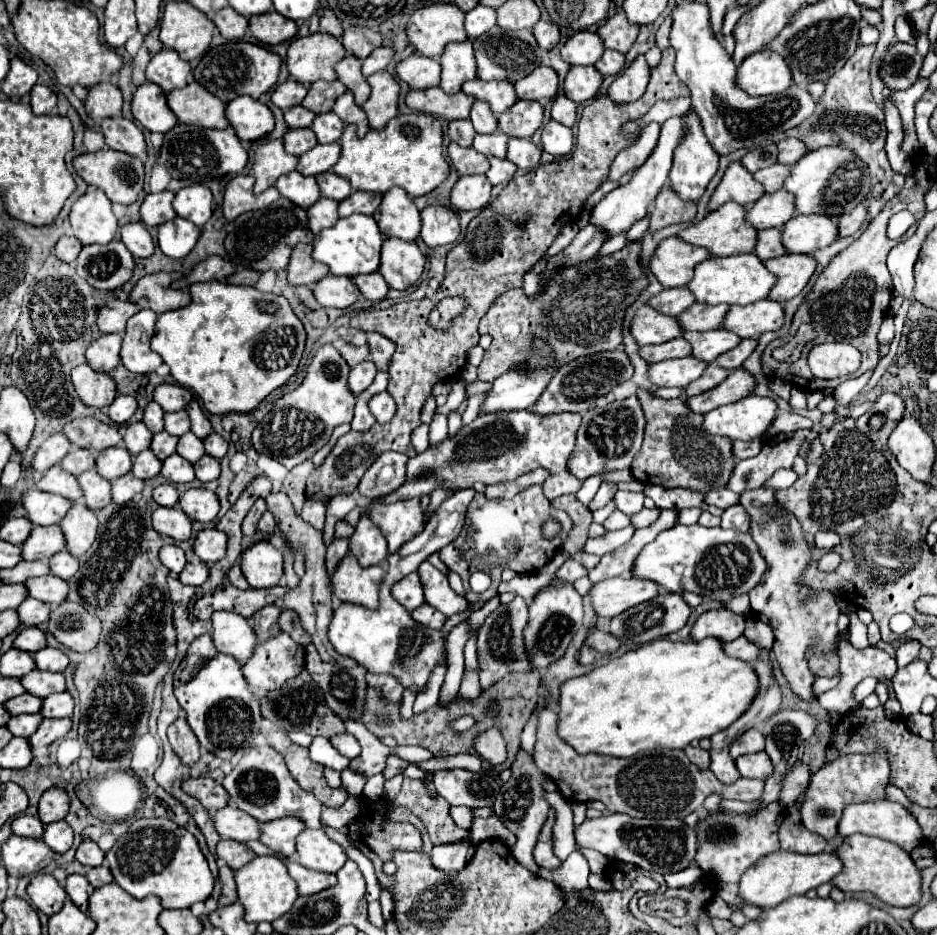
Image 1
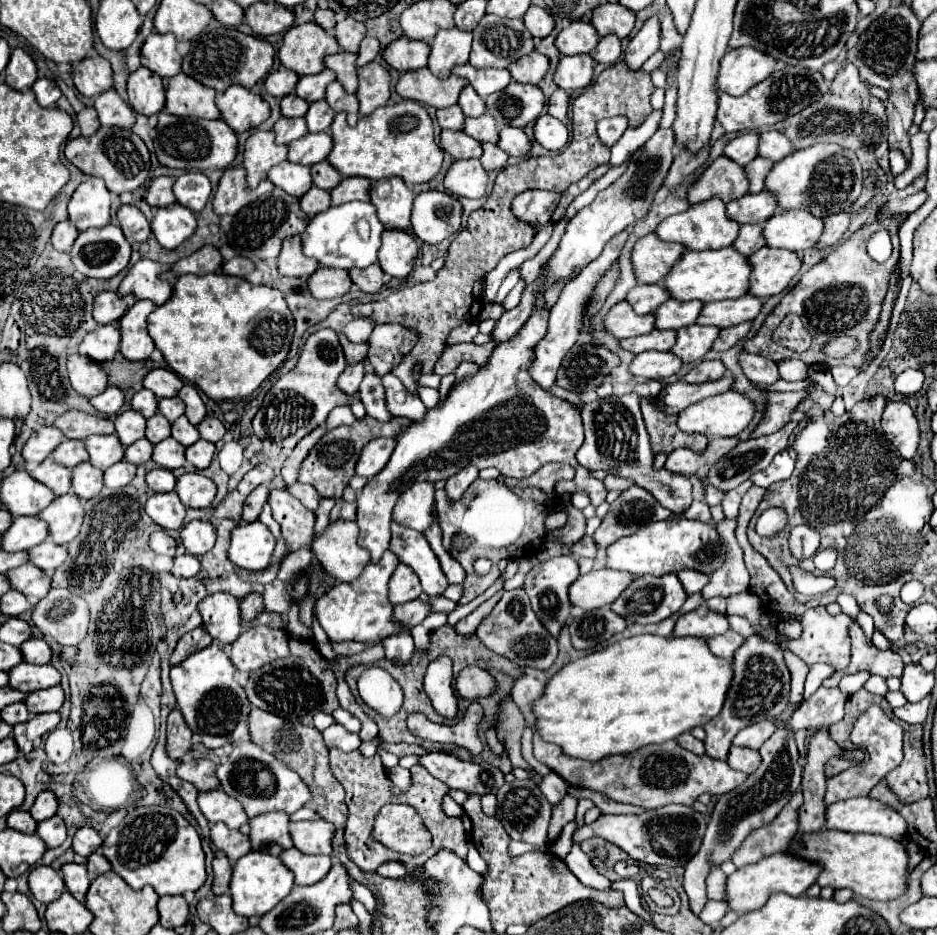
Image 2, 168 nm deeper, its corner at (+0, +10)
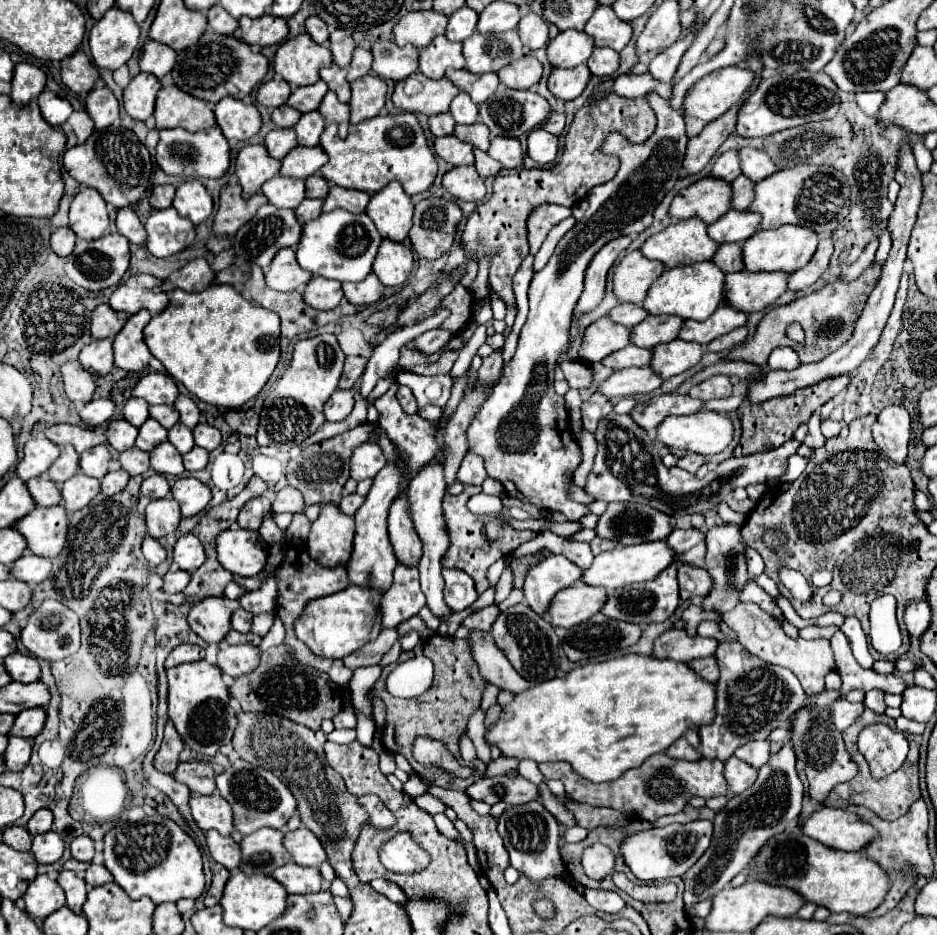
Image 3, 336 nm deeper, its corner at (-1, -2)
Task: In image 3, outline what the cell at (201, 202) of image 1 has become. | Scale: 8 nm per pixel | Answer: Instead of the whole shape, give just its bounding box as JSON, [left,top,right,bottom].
[172,179,212,225]

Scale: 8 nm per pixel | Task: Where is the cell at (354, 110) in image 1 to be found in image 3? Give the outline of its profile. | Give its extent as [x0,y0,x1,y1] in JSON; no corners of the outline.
[320,91,350,137]

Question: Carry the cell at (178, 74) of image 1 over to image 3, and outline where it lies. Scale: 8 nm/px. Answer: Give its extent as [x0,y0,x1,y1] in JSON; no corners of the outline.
[140,39,176,81]

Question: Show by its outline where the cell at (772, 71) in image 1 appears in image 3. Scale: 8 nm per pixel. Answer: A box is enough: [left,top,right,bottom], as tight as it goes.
[684,67,754,121]

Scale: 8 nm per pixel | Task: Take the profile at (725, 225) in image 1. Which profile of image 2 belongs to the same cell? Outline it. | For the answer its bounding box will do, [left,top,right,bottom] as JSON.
[655,199,739,251]

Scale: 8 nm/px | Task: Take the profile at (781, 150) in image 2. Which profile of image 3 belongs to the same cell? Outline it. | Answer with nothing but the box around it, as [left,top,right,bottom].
[740,147,778,181]

